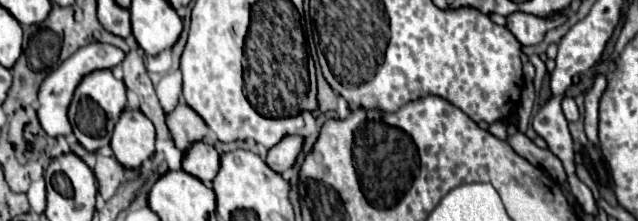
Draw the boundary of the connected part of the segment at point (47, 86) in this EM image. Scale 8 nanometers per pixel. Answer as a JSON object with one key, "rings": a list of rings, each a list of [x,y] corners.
{"rings":[[[94,42],[94,44],[88,44],[88,46],[82,46],[80,50],[76,50],[68,60],[64,60],[56,70],[52,70],[48,74],[48,78],[44,78],[44,82],[40,84],[40,90],[38,90],[38,120],[40,120],[40,126],[44,128],[44,132],[48,136],[66,136],[66,134],[72,134],[72,126],[68,122],[68,106],[70,106],[70,100],[72,100],[72,94],[76,90],[76,86],[80,84],[80,80],[94,72],[94,70],[102,70],[102,68],[112,68],[116,64],[120,64],[124,60],[124,52],[112,44],[102,44],[102,42]]]}

